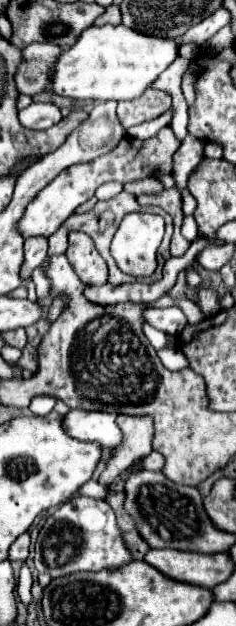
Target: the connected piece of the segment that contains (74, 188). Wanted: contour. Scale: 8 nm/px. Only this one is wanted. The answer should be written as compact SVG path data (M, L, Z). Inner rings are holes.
M166 125L150 139L142 141L142 139L126 137L110 153L98 157L98 161L92 161L86 165L72 165L70 169L64 169L26 207L26 213L24 213L22 221L18 223L22 229L22 235L36 237L38 233L42 233L44 237L50 237L74 213L74 209L78 205L82 205L84 201L94 197L94 191L102 183L108 183L108 181L130 183L130 181L138 181L138 179L160 179L162 175L172 175L172 157L178 151L178 147L180 147L180 139L174 135L172 127Z

